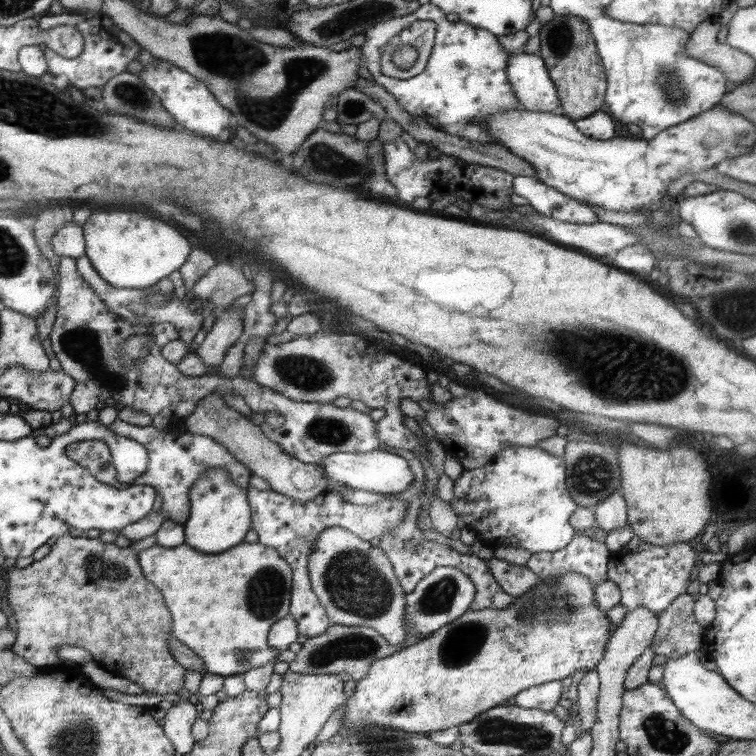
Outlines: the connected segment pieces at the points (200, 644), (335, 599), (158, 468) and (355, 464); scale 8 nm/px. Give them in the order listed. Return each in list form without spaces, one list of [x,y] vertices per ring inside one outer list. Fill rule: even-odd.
[[[185,543],[175,548],[154,545],[140,551],[139,558],[144,572],[148,572],[148,580],[164,592],[164,600],[168,600],[172,616],[176,616],[176,638],[201,656],[208,673],[224,677],[244,674],[279,654],[267,643],[267,638],[271,628],[289,615],[294,572],[274,548],[245,543],[214,556],[196,551]]]
[[[330,527],[320,534],[318,541],[314,543],[314,547],[311,550],[311,556],[308,557],[309,572],[311,575],[311,584],[314,587],[315,595],[319,597],[323,607],[326,609],[327,616],[331,618],[331,625],[348,626],[348,627],[369,627],[376,630],[378,634],[381,634],[391,645],[397,645],[406,638],[406,631],[404,631],[404,589],[399,583],[398,577],[395,575],[395,569],[392,566],[391,561],[388,559],[386,553],[379,547],[373,548],[372,544],[367,541],[361,540],[355,534],[348,532],[342,527]]]
[[[119,418],[113,422],[111,429],[118,436],[139,442],[147,450],[146,472],[135,478],[134,486],[151,485],[152,488],[156,488],[156,492],[160,493],[162,497],[161,510],[166,515],[167,520],[182,525],[187,523],[191,516],[192,487],[200,480],[200,476],[204,476],[211,468],[225,468],[232,484],[236,484],[238,488],[249,488],[252,476],[250,469],[236,460],[227,448],[224,448],[218,441],[212,440],[210,436],[192,434],[187,431],[184,435],[175,435],[171,427],[159,431],[152,425],[141,427]]]
[[[385,450],[366,453],[337,452],[320,459],[318,465],[332,481],[340,482],[346,487],[383,495],[402,494],[412,486],[415,479],[406,459]]]

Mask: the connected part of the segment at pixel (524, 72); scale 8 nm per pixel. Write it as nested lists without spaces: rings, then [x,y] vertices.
[[[533,51],[513,54],[508,60],[507,72],[522,109],[552,112],[560,106],[558,88],[540,54]]]

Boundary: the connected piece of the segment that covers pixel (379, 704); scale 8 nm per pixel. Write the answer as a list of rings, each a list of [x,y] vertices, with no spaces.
[[[569,572],[564,576],[559,576],[556,580],[541,581],[538,586],[533,586],[532,590],[525,592],[522,596],[517,596],[516,602],[513,602],[511,606],[504,608],[504,610],[485,608],[480,611],[467,611],[454,623],[433,632],[428,638],[421,639],[401,651],[392,653],[390,656],[375,660],[369,666],[368,672],[360,680],[356,681],[354,693],[345,702],[346,709],[341,718],[342,727],[345,730],[355,730],[355,728],[361,728],[361,726],[375,724],[376,726],[386,726],[402,732],[415,732],[416,734],[426,735],[428,735],[428,732],[438,732],[438,730],[446,730],[447,728],[454,728],[454,726],[460,727],[463,724],[470,723],[478,715],[490,711],[491,708],[499,707],[502,702],[506,702],[512,696],[518,695],[519,692],[526,691],[527,688],[555,680],[562,681],[564,678],[572,676],[577,670],[594,670],[595,664],[603,658],[604,651],[606,651],[608,639],[611,637],[611,634],[608,634],[611,626],[612,622],[608,621],[606,614],[602,613],[600,608],[595,605],[595,589],[586,576],[582,576],[577,572]]]

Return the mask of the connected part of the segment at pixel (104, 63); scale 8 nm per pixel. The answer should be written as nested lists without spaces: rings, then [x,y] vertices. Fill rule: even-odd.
[[[64,8],[64,12],[60,15],[44,14],[39,24],[44,31],[52,31],[54,27],[60,25],[70,25],[83,35],[84,48],[79,59],[64,58],[48,48],[43,51],[48,64],[48,72],[54,77],[66,76],[70,85],[81,90],[82,88],[90,88],[90,86],[104,86],[116,74],[126,72],[130,62],[137,60],[138,56],[140,56],[139,44],[130,35],[124,33],[124,30],[114,24],[110,16],[102,11],[93,12]]]

